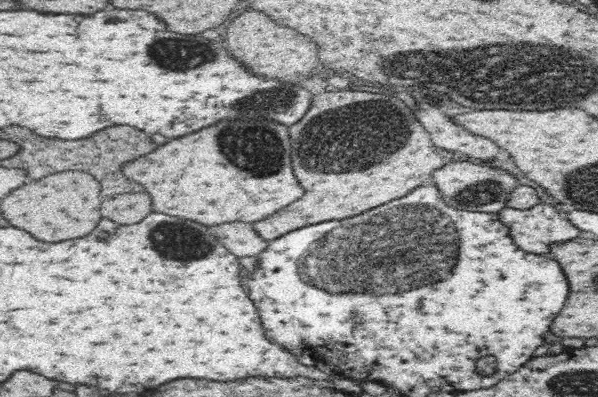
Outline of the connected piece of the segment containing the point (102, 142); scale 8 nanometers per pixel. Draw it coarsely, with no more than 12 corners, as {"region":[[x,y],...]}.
{"region":[[132,126],[84,140],[44,140],[24,160],[32,180],[82,170],[102,196],[124,194],[118,170],[156,144]]}

